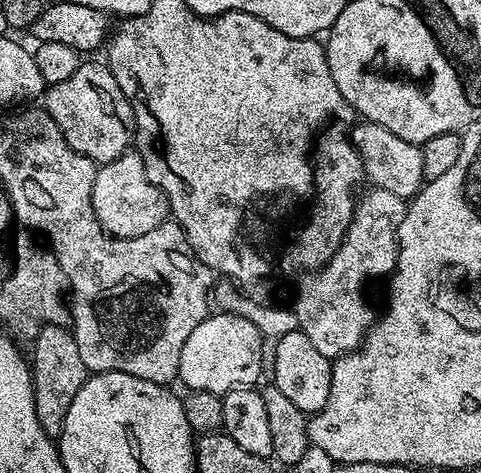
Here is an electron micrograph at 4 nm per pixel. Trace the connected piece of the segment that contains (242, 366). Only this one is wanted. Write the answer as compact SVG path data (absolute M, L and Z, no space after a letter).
M213 311L202 322L198 322L198 326L194 326L190 338L186 338L186 346L182 346L182 358L178 362L179 383L184 383L185 389L194 392L209 392L219 397L223 397L225 392L235 388L247 388L255 385L256 379L263 372L265 375L266 372L264 344L266 344L266 338L258 330L258 326L254 326L254 322L233 312Z

